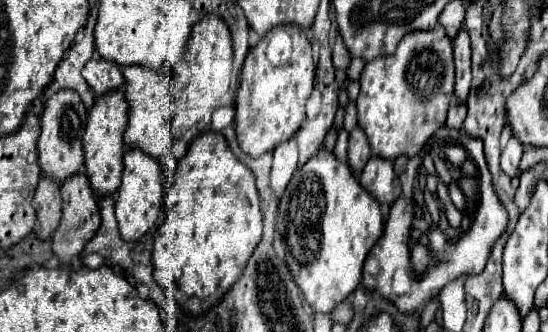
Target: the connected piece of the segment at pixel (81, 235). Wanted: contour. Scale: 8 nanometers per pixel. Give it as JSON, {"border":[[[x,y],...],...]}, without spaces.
{"border":[[[74,175],[70,179],[66,179],[62,183],[62,219],[60,219],[60,227],[58,231],[54,233],[54,239],[52,239],[52,251],[54,255],[70,265],[70,261],[82,253],[82,249],[86,247],[86,243],[94,237],[94,233],[98,231],[100,227],[100,209],[98,209],[98,203],[96,203],[96,195],[94,191],[90,189],[90,183],[84,175]]]}

